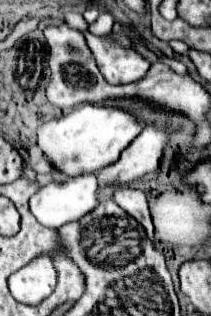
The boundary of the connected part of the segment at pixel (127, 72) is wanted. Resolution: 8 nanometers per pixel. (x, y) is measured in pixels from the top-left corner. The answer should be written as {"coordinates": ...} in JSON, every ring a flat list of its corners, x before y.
{"coordinates":[[85,32,85,38,87,38,87,44,97,60,101,74,107,78,107,82,129,84,129,82,141,80,147,74,149,62,145,58,141,58,135,50,123,48,119,44,113,44,113,42,93,36,89,32]]}

